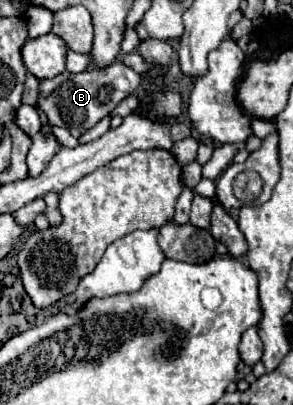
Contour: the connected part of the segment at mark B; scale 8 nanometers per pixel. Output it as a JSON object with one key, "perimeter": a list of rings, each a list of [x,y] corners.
{"perimeter":[[[113,62],[105,68],[91,68],[79,74],[61,72],[55,78],[39,82],[37,104],[51,120],[51,126],[67,128],[75,138],[79,138],[85,130],[101,122],[123,98],[133,94],[139,84],[141,76],[123,62]]]}

